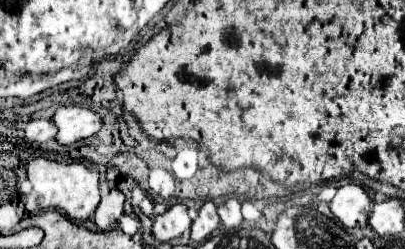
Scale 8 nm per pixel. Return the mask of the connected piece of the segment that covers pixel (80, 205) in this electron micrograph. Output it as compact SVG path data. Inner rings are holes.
M33 159L27 165L27 177L33 185L31 195L25 201L27 213L39 213L43 209L59 209L71 219L89 219L99 205L99 173L83 163L57 163L47 159Z

